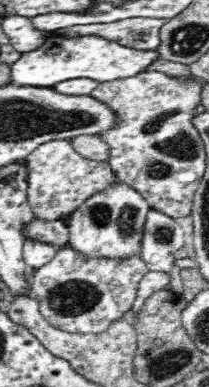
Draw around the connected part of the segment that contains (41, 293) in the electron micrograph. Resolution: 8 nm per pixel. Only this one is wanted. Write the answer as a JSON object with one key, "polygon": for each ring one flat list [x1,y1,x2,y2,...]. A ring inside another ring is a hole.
{"polygon":[[66,243,56,247,54,259,34,271,30,280,32,295,39,303,39,310,51,326,68,333,98,334,106,331,112,323,118,321,132,310,136,300,140,279,149,269,141,256,130,256,124,259,86,258]]}

